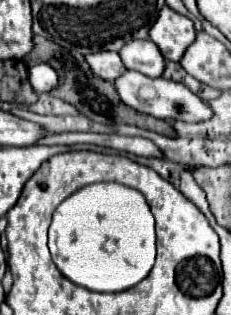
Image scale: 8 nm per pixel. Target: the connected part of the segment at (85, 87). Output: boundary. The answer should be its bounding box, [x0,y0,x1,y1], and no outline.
[24,35,174,137]

